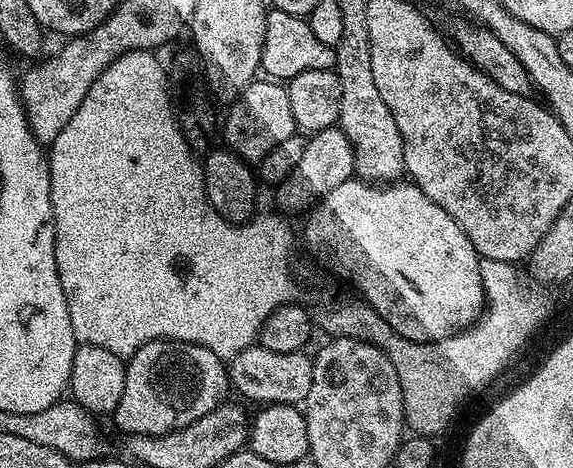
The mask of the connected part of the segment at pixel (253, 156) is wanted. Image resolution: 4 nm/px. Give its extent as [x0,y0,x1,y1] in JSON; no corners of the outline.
[221,81,296,165]

